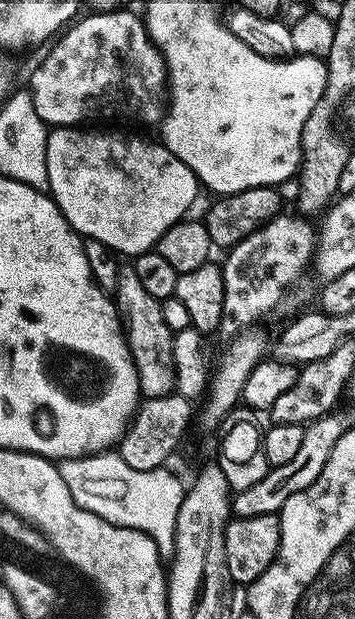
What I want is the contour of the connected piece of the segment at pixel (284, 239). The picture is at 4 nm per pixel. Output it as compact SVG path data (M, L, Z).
M282 212L261 226L251 236L228 251L221 266L225 318L237 326L261 322L297 285L314 265L319 241L318 231L310 219L296 213Z

